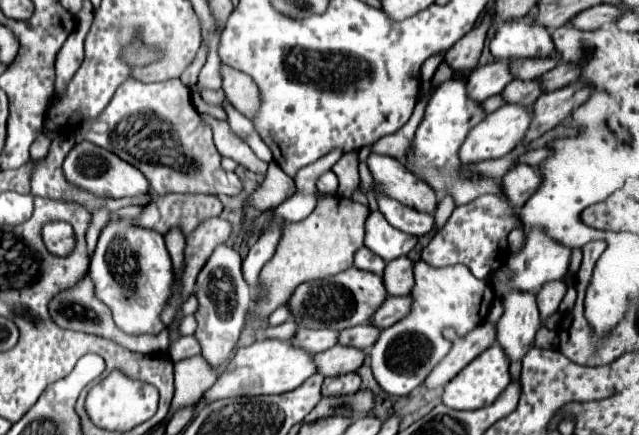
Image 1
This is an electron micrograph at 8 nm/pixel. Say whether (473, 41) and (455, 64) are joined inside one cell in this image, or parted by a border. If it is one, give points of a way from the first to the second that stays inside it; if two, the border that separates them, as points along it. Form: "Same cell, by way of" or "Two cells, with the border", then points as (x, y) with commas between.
Same cell, by way of (460, 58)

